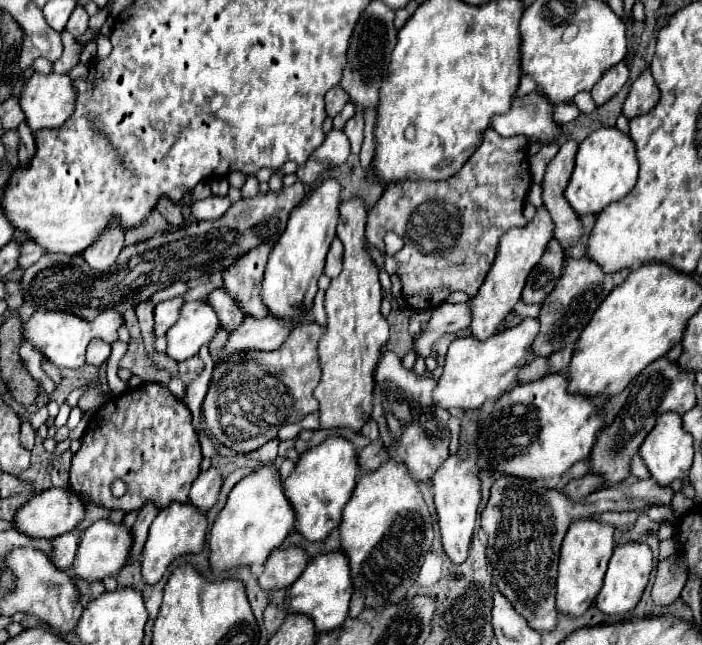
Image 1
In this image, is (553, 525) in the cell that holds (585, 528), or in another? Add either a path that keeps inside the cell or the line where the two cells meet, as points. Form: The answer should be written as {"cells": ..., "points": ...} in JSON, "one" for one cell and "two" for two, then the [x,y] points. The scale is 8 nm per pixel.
{"cells":"two","points":[[556,606],[556,579],[558,576],[560,547],[568,527],[570,523],[578,519],[598,517]]}

